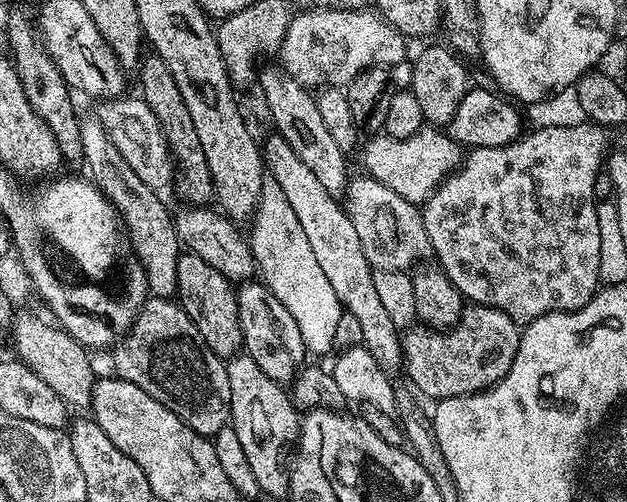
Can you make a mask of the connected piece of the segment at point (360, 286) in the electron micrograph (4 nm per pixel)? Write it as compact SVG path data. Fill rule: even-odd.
M271 133L266 143L262 146L263 161L270 173L270 176L276 181L280 189L287 197L291 207L295 209L295 215L303 228L303 233L310 242L311 251L315 255L315 261L326 274L327 281L334 290L336 299L340 301L344 310L349 311L351 315L359 322L362 344L368 349L376 361L386 371L393 370L402 364L403 356L401 354L401 335L394 321L388 316L388 312L380 302L380 296L377 295L374 281L374 268L367 261L363 245L359 240L359 233L356 232L351 219L346 212L346 208L340 203L340 200L320 184L319 177L299 160L298 154L287 144L285 138L276 133Z

